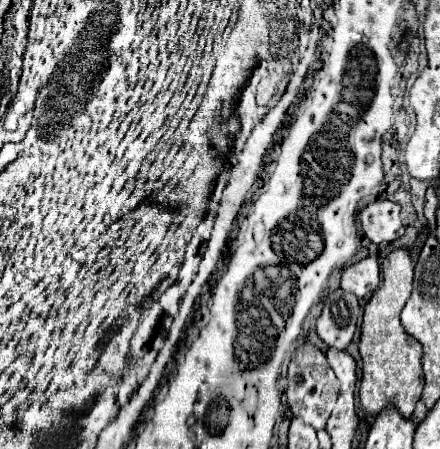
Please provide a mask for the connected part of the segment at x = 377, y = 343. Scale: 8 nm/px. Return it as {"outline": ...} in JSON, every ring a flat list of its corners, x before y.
{"outline":[[396,248,382,260,382,282,364,306,362,330,360,330,360,358,362,358,362,380,360,380,360,408,368,416,378,416,386,406,394,406,402,418,410,418,420,392,424,388,424,374,420,368,420,344,412,340,400,324,400,308,412,294,414,264,408,250]]}

